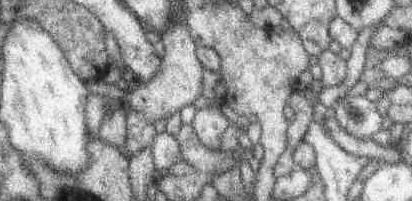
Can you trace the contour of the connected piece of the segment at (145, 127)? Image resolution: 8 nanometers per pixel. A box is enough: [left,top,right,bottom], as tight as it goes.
[122,112,156,158]

